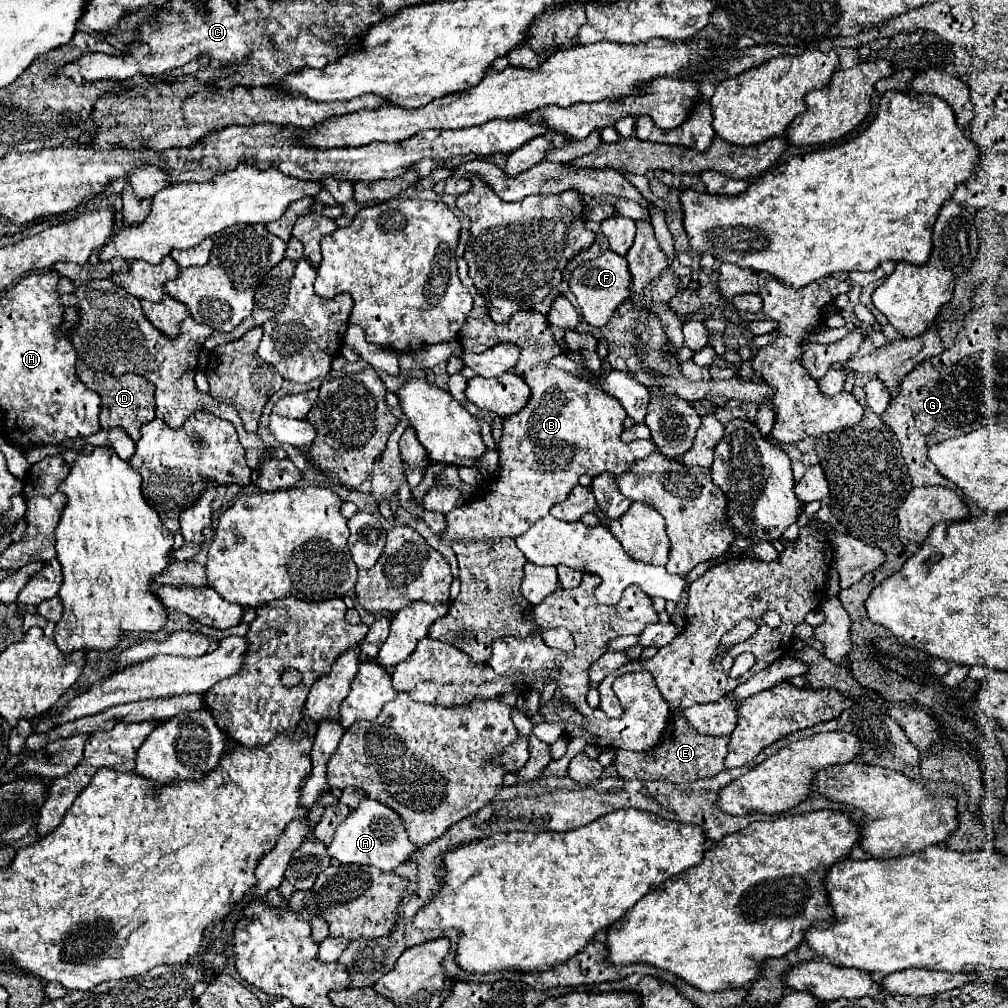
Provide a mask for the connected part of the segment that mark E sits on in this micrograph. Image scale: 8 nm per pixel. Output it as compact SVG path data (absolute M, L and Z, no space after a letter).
M677 708L671 712L669 724L661 734L661 740L651 748L651 752L629 752L629 750L615 750L613 766L623 780L665 780L671 784L695 782L701 778L713 778L715 774L725 770L725 756L727 756L729 736L705 736L699 734L683 716L683 710Z

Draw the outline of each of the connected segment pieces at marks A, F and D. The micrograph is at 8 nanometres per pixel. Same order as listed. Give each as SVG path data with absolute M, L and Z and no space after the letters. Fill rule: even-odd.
M363 798L357 808L365 810L365 814L363 812L349 814L349 818L337 828L335 838L327 848L329 856L339 860L341 864L375 866L385 872L405 864L417 846L409 840L403 818L395 810L391 810L387 804L381 804L371 798Z
M607 250L599 258L579 264L571 274L569 286L577 298L583 320L595 328L603 328L613 318L615 310L631 296L631 274L629 274L627 258Z
M81 360L77 362L77 378L91 390L95 390L101 396L101 416L99 416L99 424L103 430L113 430L113 428L121 428L129 434L129 438L133 442L137 442L141 438L141 426L151 422L155 418L155 386L153 382L137 376L137 374L125 374L125 376L109 376L109 374L101 374L101 372L93 372L91 368L87 368Z

